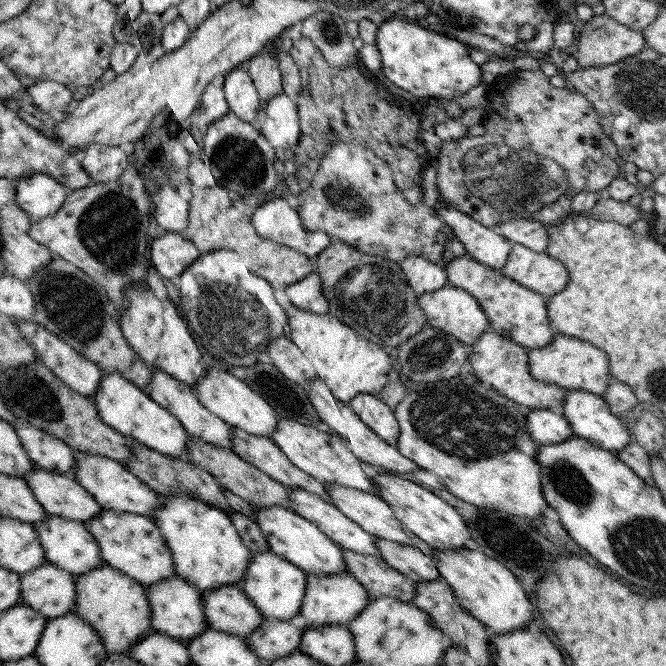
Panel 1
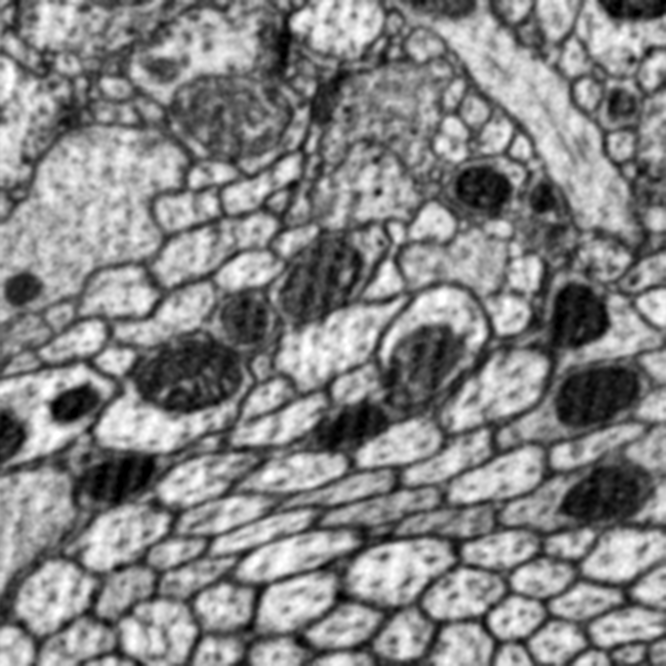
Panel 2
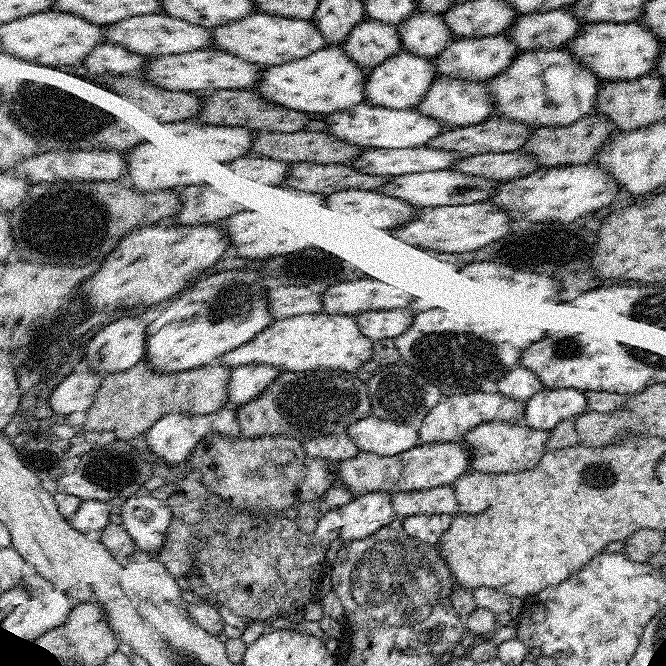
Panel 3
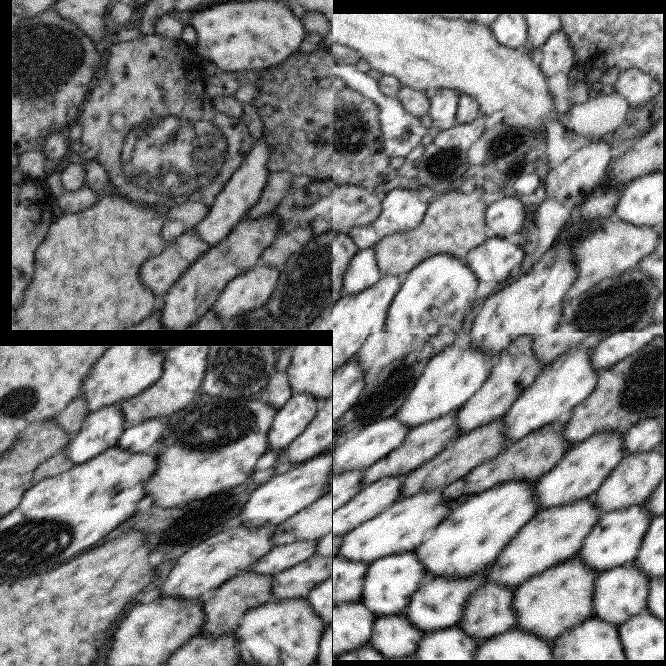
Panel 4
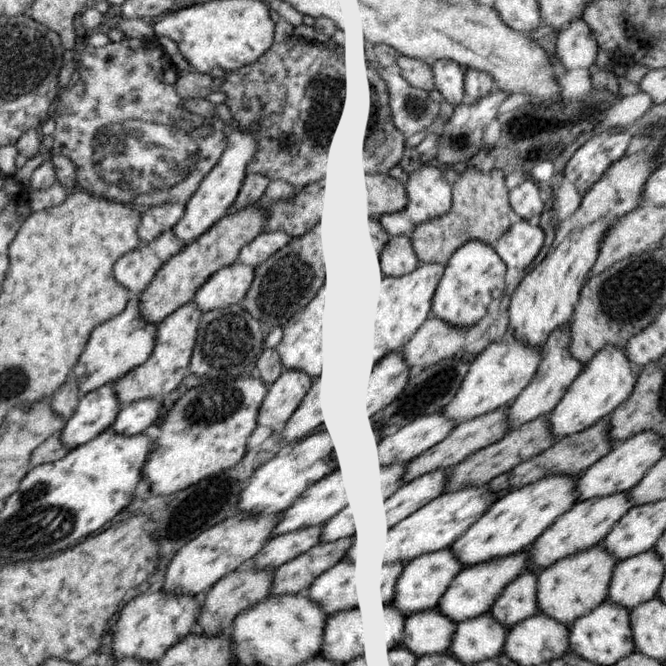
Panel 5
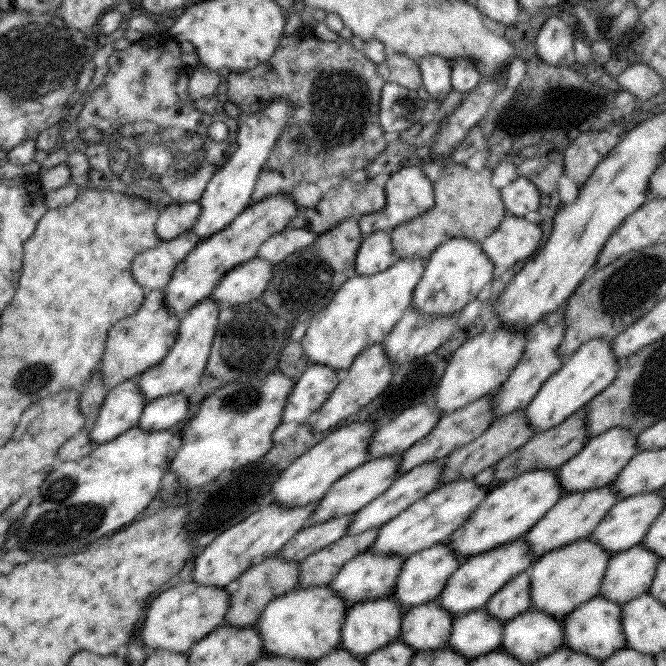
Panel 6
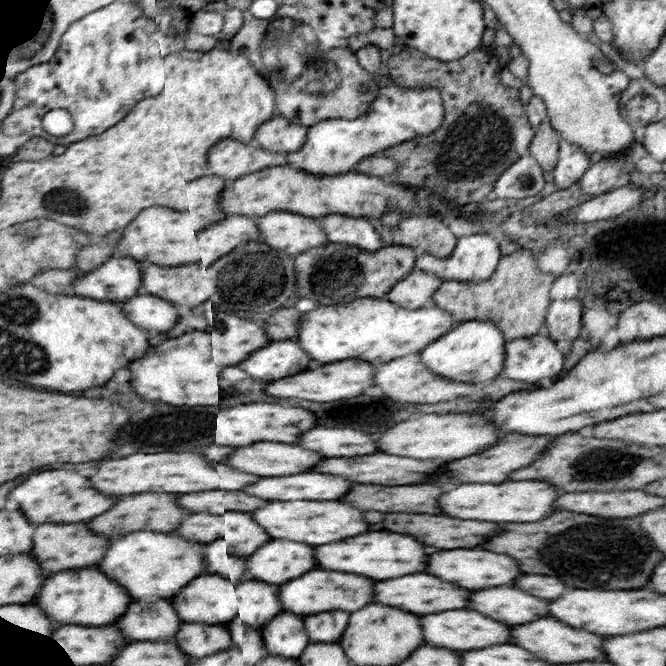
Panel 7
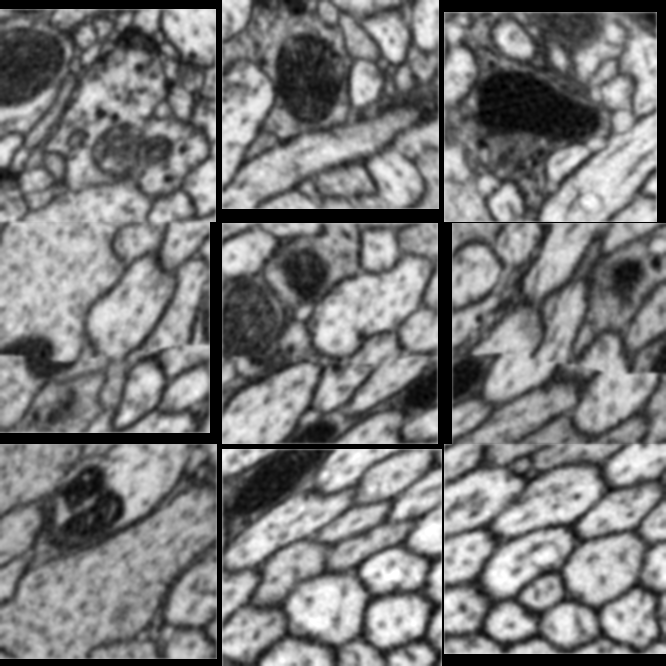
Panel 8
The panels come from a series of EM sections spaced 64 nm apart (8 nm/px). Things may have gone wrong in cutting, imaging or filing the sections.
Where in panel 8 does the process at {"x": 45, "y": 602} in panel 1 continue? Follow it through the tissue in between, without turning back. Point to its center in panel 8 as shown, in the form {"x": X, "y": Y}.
{"x": 665, "y": 564}

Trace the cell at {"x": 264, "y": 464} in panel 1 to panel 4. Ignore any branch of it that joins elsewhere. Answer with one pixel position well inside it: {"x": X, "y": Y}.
{"x": 428, "y": 440}

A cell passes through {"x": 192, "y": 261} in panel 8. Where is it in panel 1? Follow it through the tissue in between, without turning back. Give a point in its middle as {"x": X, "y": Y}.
{"x": 500, "y": 363}

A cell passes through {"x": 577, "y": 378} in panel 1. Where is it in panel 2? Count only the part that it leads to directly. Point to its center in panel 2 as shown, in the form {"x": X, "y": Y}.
{"x": 129, "y": 293}

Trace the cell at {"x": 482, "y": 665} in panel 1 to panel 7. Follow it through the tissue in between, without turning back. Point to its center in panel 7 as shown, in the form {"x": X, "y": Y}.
{"x": 149, "y": 512}

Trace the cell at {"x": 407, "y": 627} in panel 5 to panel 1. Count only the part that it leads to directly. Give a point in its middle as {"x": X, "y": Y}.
{"x": 276, "y": 638}

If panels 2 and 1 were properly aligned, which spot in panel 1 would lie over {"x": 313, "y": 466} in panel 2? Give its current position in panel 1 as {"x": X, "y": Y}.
{"x": 295, "y": 437}

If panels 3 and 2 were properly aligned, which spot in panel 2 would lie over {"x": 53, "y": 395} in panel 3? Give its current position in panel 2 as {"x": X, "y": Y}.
{"x": 550, "y": 269}

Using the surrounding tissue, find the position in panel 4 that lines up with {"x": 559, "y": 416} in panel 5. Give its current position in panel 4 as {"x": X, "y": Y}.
{"x": 524, "y": 408}

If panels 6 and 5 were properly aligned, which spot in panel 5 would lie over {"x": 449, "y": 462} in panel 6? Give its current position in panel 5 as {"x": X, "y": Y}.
{"x": 474, "y": 461}

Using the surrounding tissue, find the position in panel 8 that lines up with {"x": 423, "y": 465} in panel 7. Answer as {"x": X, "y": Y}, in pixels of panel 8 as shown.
{"x": 526, "y": 407}

